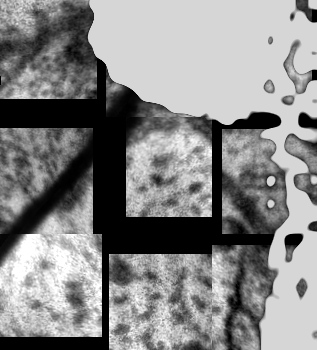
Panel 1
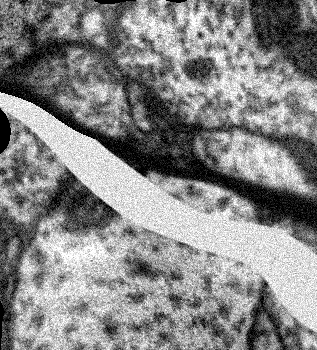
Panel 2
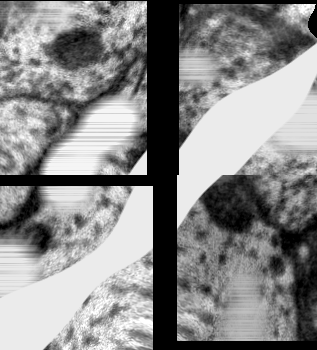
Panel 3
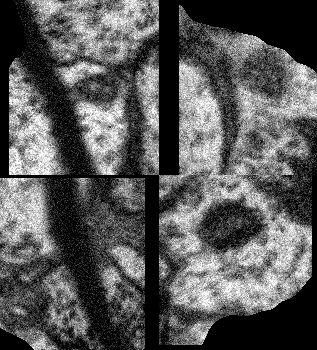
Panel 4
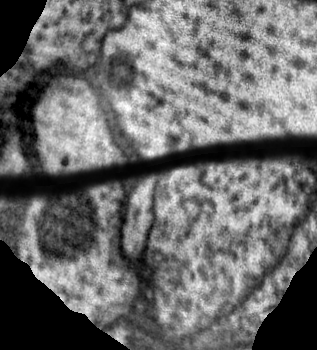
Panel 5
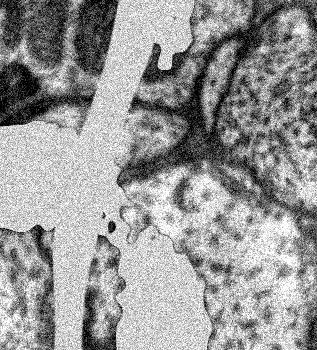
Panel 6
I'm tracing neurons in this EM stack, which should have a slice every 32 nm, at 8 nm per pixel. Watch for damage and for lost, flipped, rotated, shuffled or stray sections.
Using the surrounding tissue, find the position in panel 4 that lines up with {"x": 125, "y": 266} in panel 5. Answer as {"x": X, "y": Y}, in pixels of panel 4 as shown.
{"x": 175, "y": 285}

